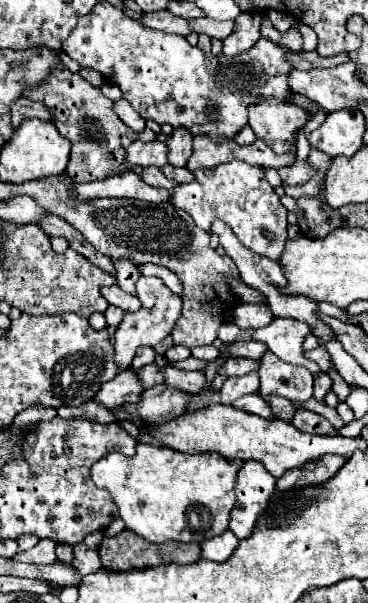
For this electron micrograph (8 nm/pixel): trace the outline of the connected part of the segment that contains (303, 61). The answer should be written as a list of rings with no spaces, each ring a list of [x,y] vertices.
[[[316,50],[314,52],[300,52],[300,54],[288,54],[288,62],[298,70],[310,70],[310,68],[330,68],[338,66],[348,60],[348,54],[338,54],[334,58],[322,58]]]

